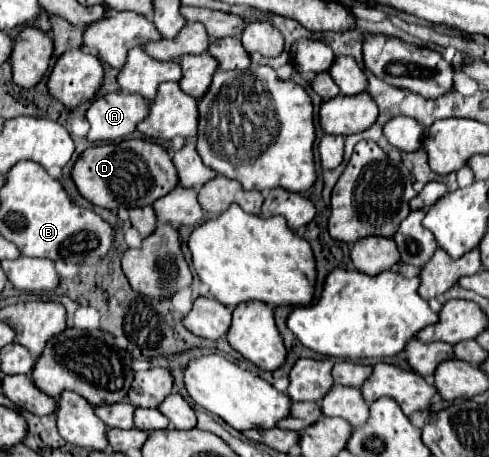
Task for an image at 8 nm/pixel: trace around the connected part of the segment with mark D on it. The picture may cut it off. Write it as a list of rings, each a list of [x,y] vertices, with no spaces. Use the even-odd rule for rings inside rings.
[[[128,139],[86,149],[76,161],[72,177],[82,197],[104,209],[134,209],[152,205],[154,199],[168,195],[180,183],[168,151],[148,139]]]

